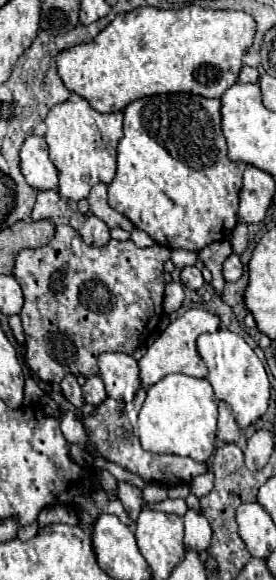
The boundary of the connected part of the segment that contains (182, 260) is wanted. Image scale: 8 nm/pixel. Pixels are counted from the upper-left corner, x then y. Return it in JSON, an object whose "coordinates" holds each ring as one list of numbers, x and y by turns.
{"coordinates":[[173,250,171,252,171,262,183,270,185,266,193,266,197,262,197,254,195,252,189,252,189,250]]}

